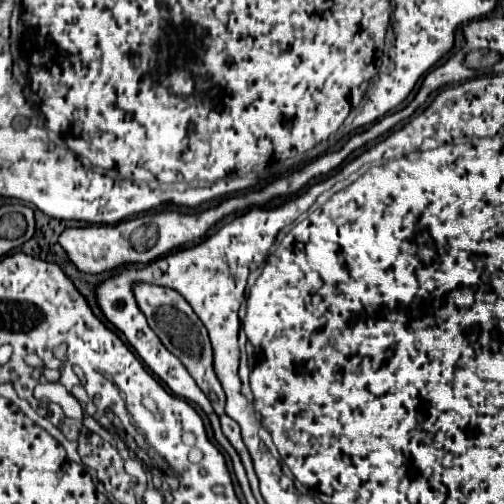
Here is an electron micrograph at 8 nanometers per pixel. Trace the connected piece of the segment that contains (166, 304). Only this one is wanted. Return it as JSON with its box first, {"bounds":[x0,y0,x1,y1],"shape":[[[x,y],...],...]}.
{"bounds":[135,284,263,502],"shape":[[[135,284],[135,298],[137,298],[139,308],[145,312],[147,322],[153,328],[153,332],[161,338],[165,348],[181,360],[181,364],[189,370],[189,374],[193,376],[197,386],[211,400],[213,410],[217,412],[217,416],[221,420],[223,434],[229,438],[233,448],[237,448],[237,452],[239,452],[239,456],[243,460],[243,466],[247,470],[247,476],[249,476],[249,482],[251,482],[251,490],[253,490],[257,502],[261,502],[263,496],[259,492],[259,480],[257,480],[257,474],[253,470],[253,460],[251,460],[251,456],[249,456],[249,452],[247,452],[247,448],[245,448],[245,444],[241,440],[241,428],[239,428],[239,424],[235,420],[225,416],[225,392],[223,392],[221,382],[217,380],[217,374],[215,374],[215,368],[213,368],[213,348],[211,348],[211,340],[209,340],[207,328],[203,326],[199,316],[193,312],[193,308],[185,302],[185,298],[179,296],[175,290],[169,290],[169,288],[163,288],[163,286],[151,286],[151,284]]]}

